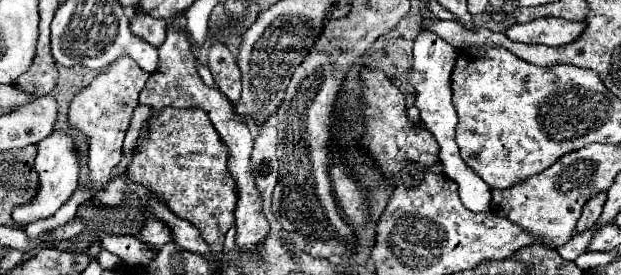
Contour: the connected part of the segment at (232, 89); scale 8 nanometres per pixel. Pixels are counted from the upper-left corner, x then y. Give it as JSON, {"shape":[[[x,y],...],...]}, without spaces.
{"shape":[[[213,44],[209,52],[209,70],[217,82],[217,88],[231,100],[239,102],[241,94],[241,72],[237,66],[237,58],[223,44]]]}

